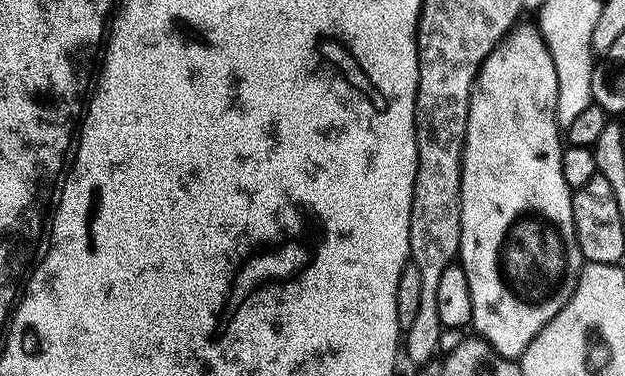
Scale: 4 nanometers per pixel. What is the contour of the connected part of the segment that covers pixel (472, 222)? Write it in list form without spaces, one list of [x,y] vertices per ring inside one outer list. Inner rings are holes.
[[[518,26],[503,42],[494,49],[491,57],[481,66],[477,86],[471,97],[471,109],[467,117],[467,137],[465,138],[465,156],[463,157],[463,181],[461,191],[462,241],[459,256],[460,266],[464,268],[467,285],[470,286],[471,303],[474,305],[472,330],[481,337],[493,335],[525,335],[535,337],[571,301],[575,289],[581,280],[581,273],[587,264],[579,249],[579,237],[575,229],[575,209],[573,197],[575,191],[567,185],[563,175],[563,128],[557,124],[557,106],[559,105],[559,73],[555,73],[555,61],[547,49],[541,35],[540,26]]]

